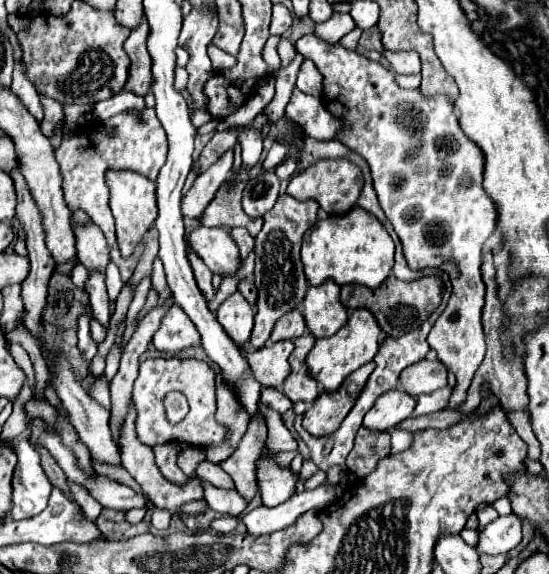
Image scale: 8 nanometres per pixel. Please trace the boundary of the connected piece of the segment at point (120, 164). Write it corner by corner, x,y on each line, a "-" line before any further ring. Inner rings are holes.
143,110
143,120
137,120
137,112
117,114
103,124
87,126
87,142
63,140
55,150
55,158
61,166
63,176
63,196
67,206
73,210
83,210
105,234
110,249
117,246
115,220
109,206
109,188
105,184
105,172
109,170
133,170
145,174
149,180
157,180
161,164
165,164
167,136
153,110

